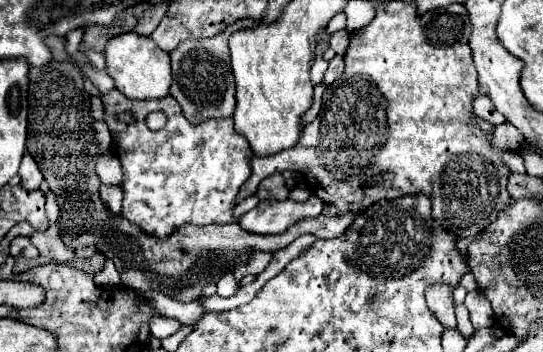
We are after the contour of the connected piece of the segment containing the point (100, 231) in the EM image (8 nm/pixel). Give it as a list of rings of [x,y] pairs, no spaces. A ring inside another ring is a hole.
[[[53,60],[41,68],[31,68],[27,152],[33,156],[51,192],[57,196],[57,204],[61,210],[59,224],[63,244],[71,250],[95,246],[105,258],[115,262],[121,274],[121,282],[133,290],[161,290],[163,294],[179,302],[197,300],[201,298],[201,290],[209,282],[215,284],[225,272],[233,272],[237,266],[247,264],[247,260],[257,248],[277,252],[279,248],[283,248],[281,238],[285,238],[285,244],[289,244],[299,236],[291,236],[289,232],[297,230],[323,230],[323,238],[335,238],[337,234],[343,234],[343,230],[359,214],[355,212],[333,218],[323,214],[317,218],[299,220],[283,236],[257,236],[241,230],[241,226],[235,224],[183,224],[163,238],[147,234],[121,214],[113,214],[99,196],[99,188],[93,176],[97,176],[95,162],[103,152],[93,130],[95,118],[91,116],[91,102],[93,96],[83,90],[83,76],[79,68],[71,62]]]

